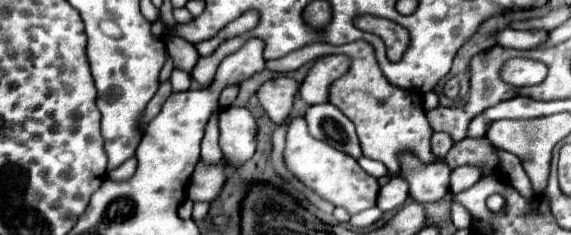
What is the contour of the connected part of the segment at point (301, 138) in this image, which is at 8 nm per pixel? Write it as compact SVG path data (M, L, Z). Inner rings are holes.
M296 117L288 123L288 137L286 137L286 151L284 151L286 167L310 189L314 189L320 197L332 201L336 207L348 209L350 215L360 213L364 209L370 209L376 205L378 197L378 181L368 175L356 159L348 157L346 153L340 153L338 149L332 149L330 145L314 139L308 133L306 119Z

